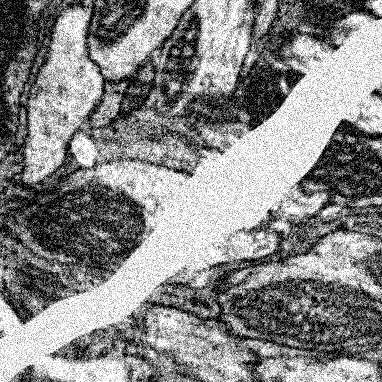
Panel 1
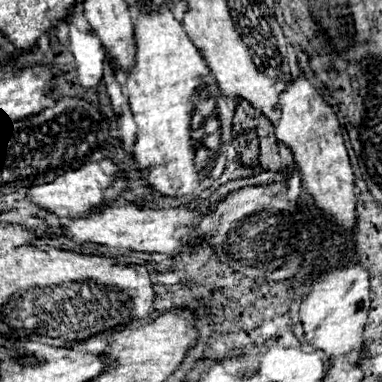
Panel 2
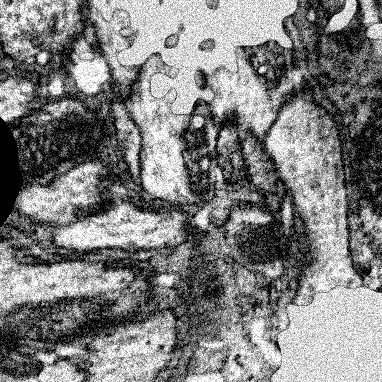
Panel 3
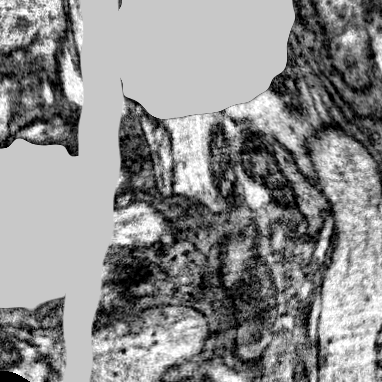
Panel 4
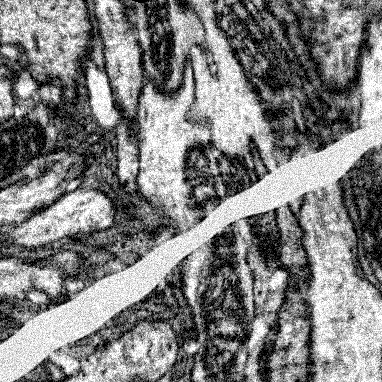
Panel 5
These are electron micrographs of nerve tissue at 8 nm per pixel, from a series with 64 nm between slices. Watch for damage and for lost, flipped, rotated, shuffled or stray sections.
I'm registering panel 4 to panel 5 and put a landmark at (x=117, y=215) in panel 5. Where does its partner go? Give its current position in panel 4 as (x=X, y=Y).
(x=155, y=233)

